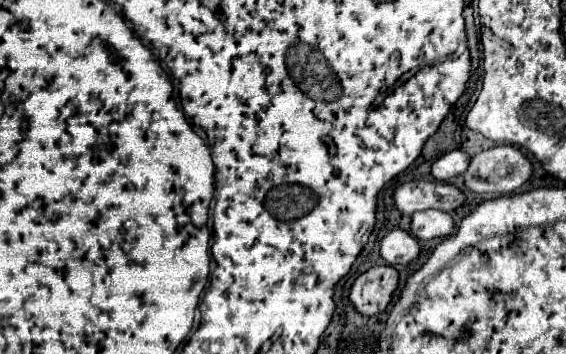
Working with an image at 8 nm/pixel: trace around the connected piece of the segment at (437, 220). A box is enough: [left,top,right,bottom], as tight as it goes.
[412,210,454,240]

